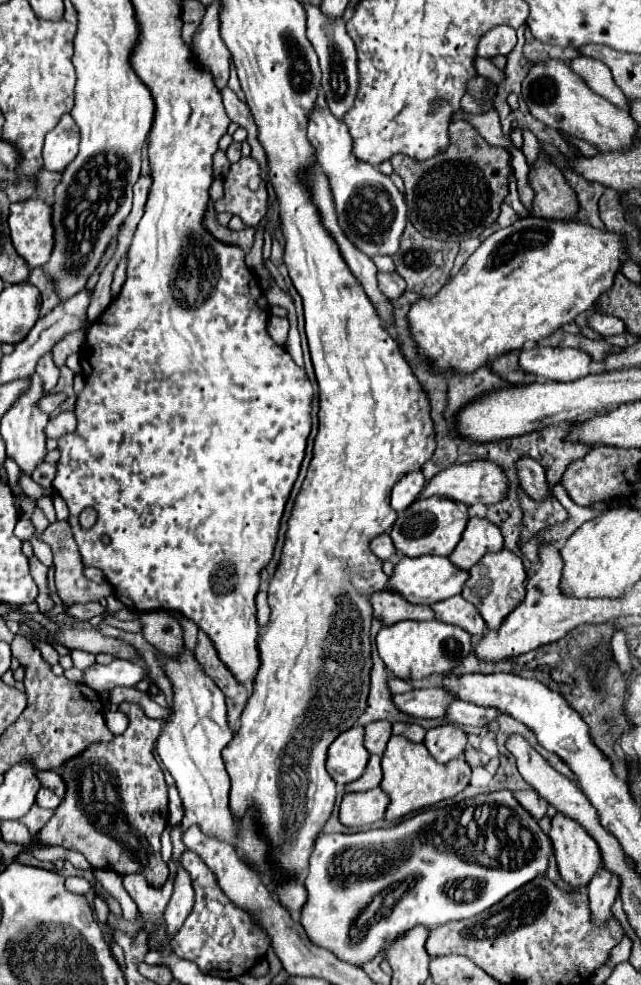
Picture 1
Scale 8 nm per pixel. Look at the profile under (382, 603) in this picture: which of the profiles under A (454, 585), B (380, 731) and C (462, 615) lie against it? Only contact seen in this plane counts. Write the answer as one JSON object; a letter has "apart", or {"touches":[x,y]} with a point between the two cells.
{"A":{"touches":[407,600]},"B":"apart","C":{"touches":[432,611]}}

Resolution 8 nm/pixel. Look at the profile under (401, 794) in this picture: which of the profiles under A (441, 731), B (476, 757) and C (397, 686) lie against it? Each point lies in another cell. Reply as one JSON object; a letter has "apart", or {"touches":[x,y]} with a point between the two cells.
{"A":{"touches":[435,758]},"B":{"touches":[466,761]},"C":"apart"}

